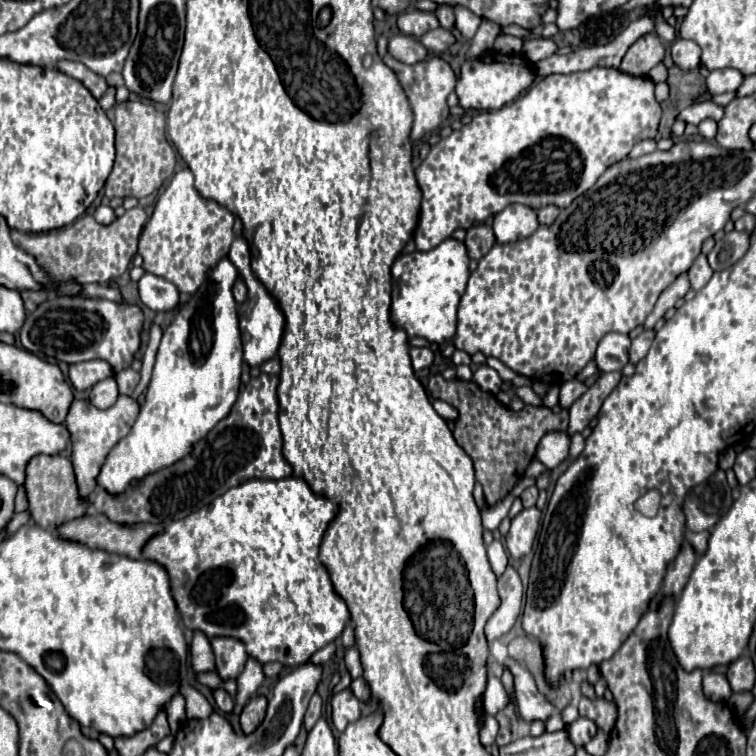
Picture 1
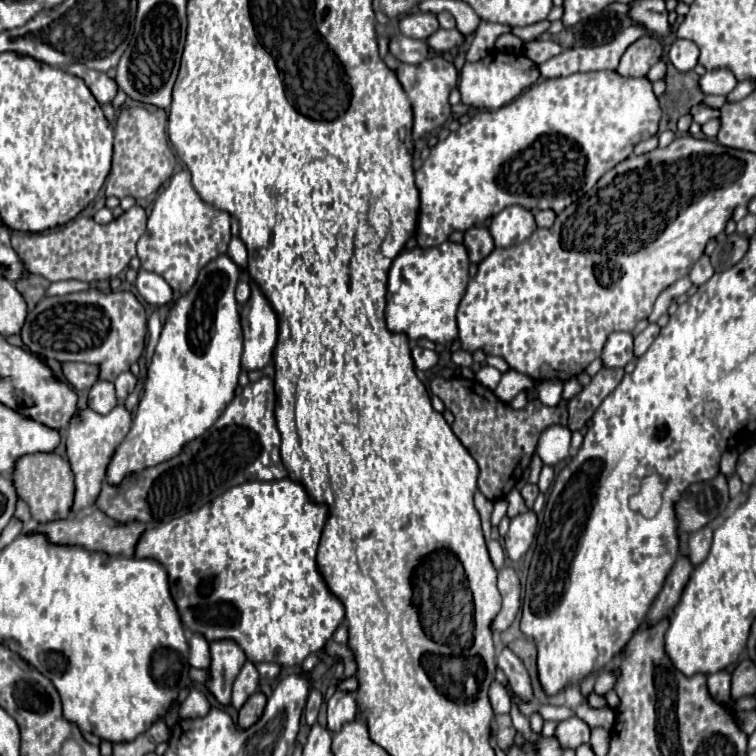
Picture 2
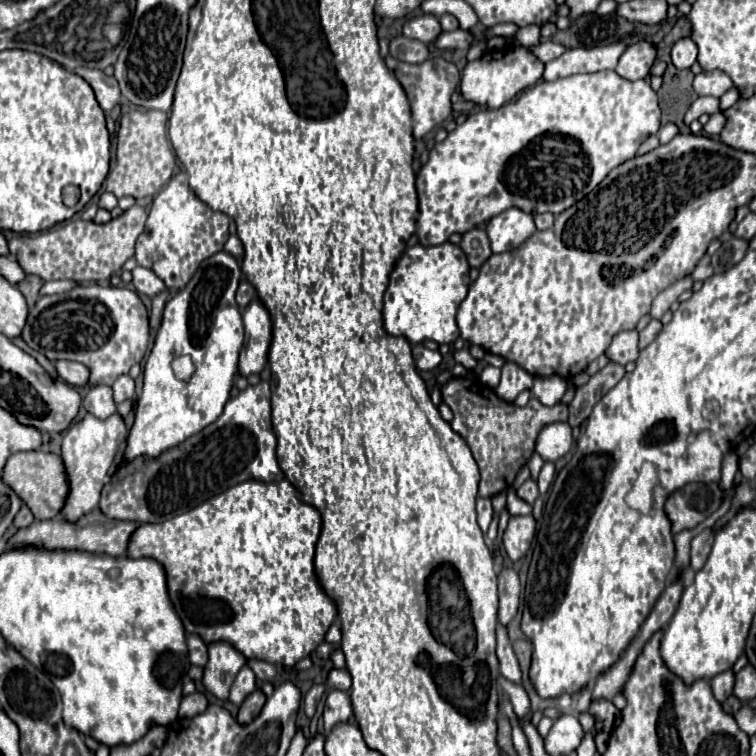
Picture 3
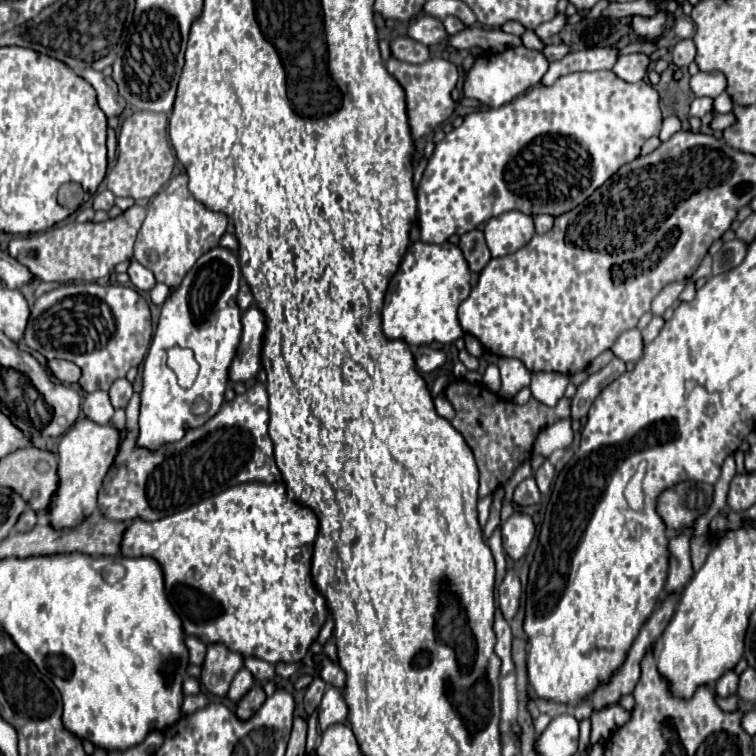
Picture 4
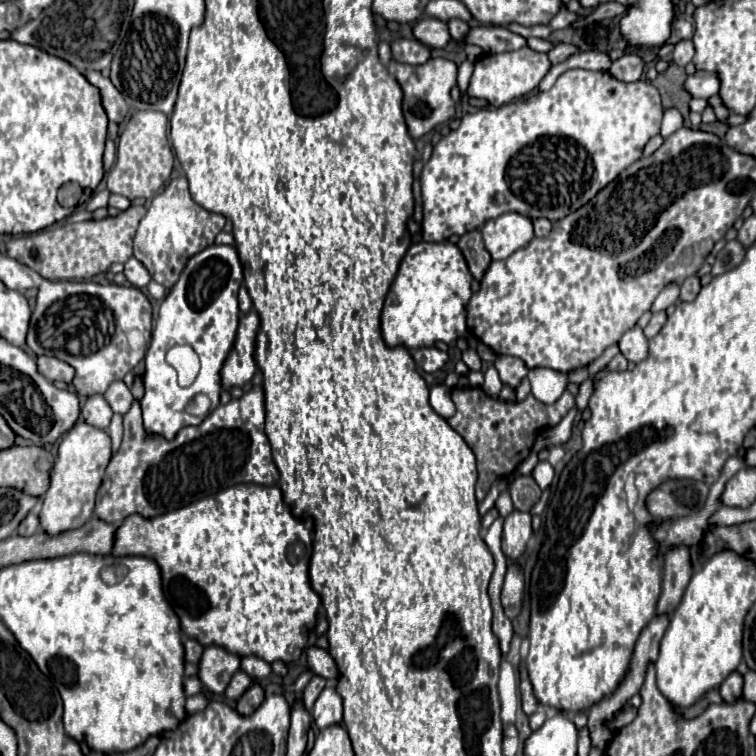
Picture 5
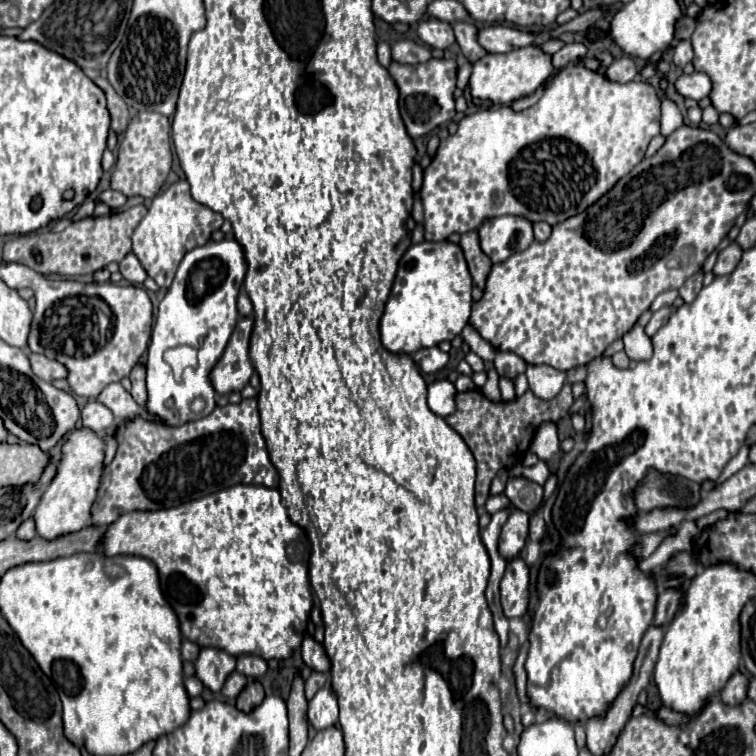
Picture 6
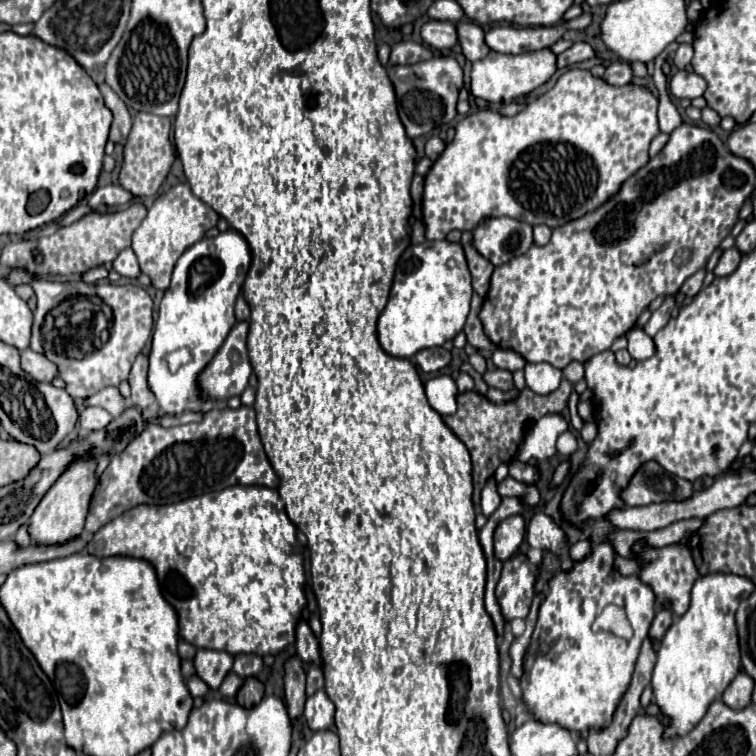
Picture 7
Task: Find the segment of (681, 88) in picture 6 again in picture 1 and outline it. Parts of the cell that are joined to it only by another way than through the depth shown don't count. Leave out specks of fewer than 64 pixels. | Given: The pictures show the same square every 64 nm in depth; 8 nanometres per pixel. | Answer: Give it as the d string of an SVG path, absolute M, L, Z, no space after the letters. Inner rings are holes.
M734 68L724 70L712 70L706 78L706 90L708 94L724 94L724 92L736 92L736 88L742 84L744 76L736 72Z

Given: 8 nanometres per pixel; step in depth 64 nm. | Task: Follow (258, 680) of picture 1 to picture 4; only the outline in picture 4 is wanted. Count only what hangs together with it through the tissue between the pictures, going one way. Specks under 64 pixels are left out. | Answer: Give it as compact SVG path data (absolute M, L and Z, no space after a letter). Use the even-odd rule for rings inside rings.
M246 668L238 670L238 674L234 676L232 686L230 686L230 690L228 690L228 698L234 700L234 702L238 702L238 700L252 688L252 684L254 684L252 674L250 674Z

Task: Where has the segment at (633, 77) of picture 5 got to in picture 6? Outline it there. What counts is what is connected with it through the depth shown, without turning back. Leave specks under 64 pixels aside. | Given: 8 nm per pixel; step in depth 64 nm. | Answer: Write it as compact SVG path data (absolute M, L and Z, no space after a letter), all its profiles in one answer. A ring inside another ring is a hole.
M622 56L622 58L614 60L606 70L606 78L612 80L612 82L620 82L620 84L634 80L636 74L638 74L638 66L628 56Z

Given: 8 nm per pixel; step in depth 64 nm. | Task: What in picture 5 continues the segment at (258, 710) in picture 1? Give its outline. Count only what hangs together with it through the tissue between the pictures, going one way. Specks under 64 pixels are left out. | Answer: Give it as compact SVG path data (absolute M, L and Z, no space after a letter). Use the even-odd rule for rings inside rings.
M254 682L254 684L238 698L236 710L238 710L242 716L248 716L248 714L252 714L262 702L264 702L264 690L262 690L260 684Z

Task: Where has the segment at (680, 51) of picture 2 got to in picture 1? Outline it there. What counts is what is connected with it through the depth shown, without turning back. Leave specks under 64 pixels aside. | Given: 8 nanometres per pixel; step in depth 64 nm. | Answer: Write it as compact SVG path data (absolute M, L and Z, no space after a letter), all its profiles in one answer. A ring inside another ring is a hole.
M678 38L672 44L672 60L680 70L694 70L700 66L700 46L692 40Z

